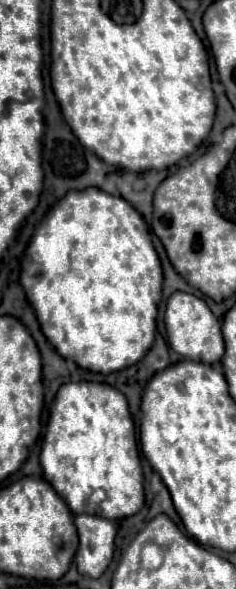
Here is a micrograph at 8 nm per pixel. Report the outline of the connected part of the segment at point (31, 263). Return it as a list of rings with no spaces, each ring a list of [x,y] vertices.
[[[84,189],[84,191],[70,191],[68,197],[60,199],[58,205],[54,207],[54,211],[36,227],[36,233],[24,253],[24,261],[22,261],[22,275],[20,275],[20,283],[26,291],[28,301],[32,303],[36,317],[40,321],[42,333],[48,337],[50,345],[64,357],[74,361],[76,365],[80,365],[82,369],[88,369],[92,373],[112,373],[112,371],[120,371],[124,367],[134,365],[138,359],[142,359],[148,349],[154,343],[154,333],[156,333],[156,315],[158,315],[158,301],[162,295],[162,265],[158,255],[154,255],[154,247],[150,241],[150,233],[148,227],[142,219],[142,215],[122,197],[104,193],[102,189]]]

